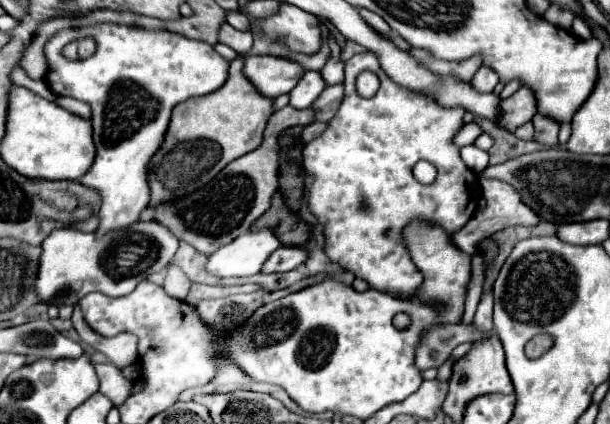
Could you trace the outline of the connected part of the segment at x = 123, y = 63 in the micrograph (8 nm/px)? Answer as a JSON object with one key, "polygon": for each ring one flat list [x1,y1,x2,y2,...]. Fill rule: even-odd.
{"polygon":[[103,23,85,29,63,29,49,39,45,45,45,55,49,71,45,75,47,85,55,95,71,95,83,99,91,105,93,121,93,139,97,147,97,157,91,169,79,179,83,185,93,187,101,193,101,211,99,211,99,229,95,233,103,235,109,229,129,227,139,219,139,213,149,205,149,183,147,183,147,163,151,155,163,145,171,111,175,105,187,101,189,97,201,97,217,91,227,81,229,61,225,61,209,43,187,39,169,31,147,31,139,27,125,27],[75,37,91,37,97,43,97,51,87,59,71,61,63,55,63,47]]}

